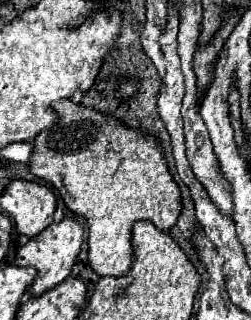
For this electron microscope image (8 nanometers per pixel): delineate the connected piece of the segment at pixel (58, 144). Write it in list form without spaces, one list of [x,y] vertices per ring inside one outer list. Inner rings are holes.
[[[71,99],[57,101],[53,109],[59,113],[59,121],[35,137],[31,171],[37,177],[53,183],[67,209],[85,219],[89,237],[89,263],[93,271],[101,277],[123,275],[127,269],[131,269],[131,261],[135,259],[135,249],[131,245],[133,225],[141,219],[149,219],[155,227],[171,229],[181,215],[181,191],[169,173],[163,147],[155,135],[149,135],[141,129],[131,129],[121,119],[93,111],[91,107],[83,107],[81,103],[73,103]]]

